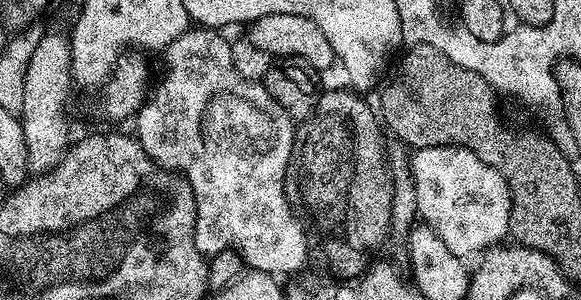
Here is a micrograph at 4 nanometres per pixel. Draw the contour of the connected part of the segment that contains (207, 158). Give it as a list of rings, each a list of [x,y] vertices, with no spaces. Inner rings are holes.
[[[188,28],[181,36],[177,36],[177,40],[173,40],[165,47],[162,54],[163,62],[167,67],[163,70],[163,79],[156,86],[154,83],[153,89],[147,95],[146,102],[139,107],[139,112],[133,119],[136,130],[134,133],[137,135],[141,148],[151,158],[155,166],[167,172],[178,172],[189,183],[191,195],[195,197],[195,243],[203,255],[214,256],[226,250],[233,250],[243,259],[244,267],[259,270],[262,274],[272,276],[295,274],[306,264],[307,250],[309,251],[309,235],[303,223],[295,217],[295,211],[291,209],[285,192],[285,172],[292,165],[291,149],[295,143],[297,126],[285,112],[285,108],[281,108],[281,104],[277,104],[277,100],[273,100],[273,96],[269,96],[269,92],[262,84],[246,82],[237,72],[237,68],[233,68],[231,42],[228,39],[223,39],[219,34],[222,33],[215,28]],[[241,162],[249,168],[254,166],[257,170],[241,170]]]

